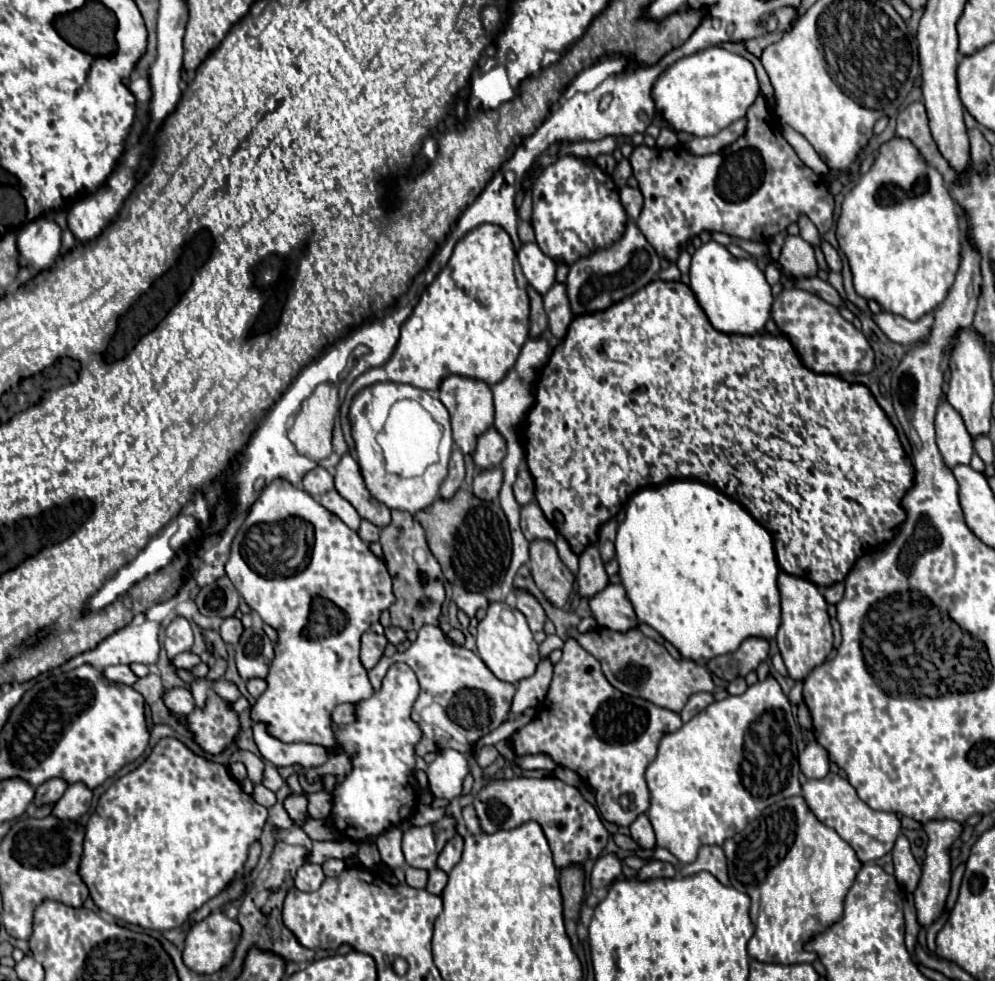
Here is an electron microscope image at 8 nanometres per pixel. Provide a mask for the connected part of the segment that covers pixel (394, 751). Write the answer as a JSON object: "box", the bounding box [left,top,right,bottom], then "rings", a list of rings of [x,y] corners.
{"box":[324,663,420,843],"rings":[[[396,663],[388,669],[382,689],[368,701],[356,703],[356,721],[336,731],[342,749],[352,755],[352,771],[336,789],[334,777],[324,775],[326,789],[334,791],[330,819],[344,837],[356,843],[376,839],[382,831],[396,827],[414,811],[416,791],[410,783],[410,773],[416,763],[414,745],[420,741],[420,729],[410,719],[410,711],[418,691],[414,671],[406,663]]]}

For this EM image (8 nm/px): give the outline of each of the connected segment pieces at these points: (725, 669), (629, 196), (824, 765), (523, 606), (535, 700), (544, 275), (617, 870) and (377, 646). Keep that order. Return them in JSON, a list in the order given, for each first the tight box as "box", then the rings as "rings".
[{"box":[708,637,768,681],"rings":[[[750,637],[738,647],[738,651],[712,659],[708,663],[708,669],[720,679],[732,681],[736,677],[746,677],[750,671],[756,671],[756,667],[766,657],[768,657],[768,641]]]},{"box":[620,187,642,219],"rings":[[[622,187],[620,189],[620,203],[624,205],[624,211],[628,213],[628,217],[636,219],[642,209],[642,193],[632,187]]]},{"box":[800,741,828,779],"rings":[[[816,741],[808,743],[804,753],[800,755],[800,769],[808,779],[822,779],[828,773],[828,753]]]},{"box":[516,593,546,633],"rings":[[[518,593],[516,597],[518,597],[518,605],[516,605],[516,607],[526,615],[532,633],[542,631],[544,621],[546,621],[546,613],[544,613],[544,609],[540,607],[540,603],[538,603],[532,595],[528,595],[528,593]]]},{"box":[510,657,552,715],"rings":[[[546,657],[538,663],[538,669],[532,677],[522,679],[516,685],[516,693],[514,693],[514,699],[510,705],[510,715],[520,715],[524,709],[540,705],[540,701],[544,701],[544,697],[548,693],[550,681],[552,681],[552,663]]]},{"box":[518,243,556,293],"rings":[[[528,243],[518,251],[518,265],[526,277],[526,281],[540,293],[548,293],[548,289],[556,281],[556,261],[544,255],[536,243]]]},{"box":[590,853,622,889],"rings":[[[604,853],[596,859],[596,865],[590,873],[590,885],[594,889],[608,887],[622,873],[622,861],[616,853]]]},{"box":[360,631,388,669],"rings":[[[368,631],[362,635],[362,651],[360,651],[360,661],[366,669],[372,669],[380,657],[384,655],[384,649],[388,645],[388,639],[384,635],[378,635],[374,631]]]}]

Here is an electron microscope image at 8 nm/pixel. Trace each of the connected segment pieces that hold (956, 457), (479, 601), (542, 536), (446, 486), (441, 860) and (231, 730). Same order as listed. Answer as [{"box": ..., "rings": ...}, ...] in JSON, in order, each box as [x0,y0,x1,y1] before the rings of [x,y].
[{"box":[936,401,974,469],"rings":[[[942,401],[938,405],[936,443],[948,469],[954,469],[956,465],[970,465],[970,457],[974,455],[972,437],[968,435],[962,417],[948,401]]]},{"box":[454,591,488,619],"rings":[[[465,591],[462,595],[458,595],[454,601],[456,601],[458,609],[464,611],[470,619],[474,619],[474,615],[480,608],[488,609],[488,599],[482,593]]]},{"box":[520,501,558,543],"rings":[[[536,501],[528,503],[522,507],[522,513],[520,513],[520,525],[522,525],[522,533],[528,541],[550,541],[554,543],[558,539],[558,533],[556,529],[548,523],[548,519],[544,517],[542,509],[538,507]]]},{"box":[440,449,464,499],"rings":[[[454,449],[450,459],[450,473],[440,487],[440,499],[452,499],[454,493],[460,489],[462,481],[464,481],[464,459],[462,459],[462,451]]]},{"box":[438,835,462,873],"rings":[[[456,835],[452,841],[446,843],[446,847],[442,849],[440,857],[438,857],[438,869],[442,869],[444,873],[450,873],[452,867],[460,861],[462,857],[462,837]]]},{"box":[188,695,238,753],"rings":[[[210,695],[206,709],[194,709],[188,715],[188,727],[196,733],[196,743],[208,753],[220,753],[238,733],[238,715],[228,709],[228,701]]]}]

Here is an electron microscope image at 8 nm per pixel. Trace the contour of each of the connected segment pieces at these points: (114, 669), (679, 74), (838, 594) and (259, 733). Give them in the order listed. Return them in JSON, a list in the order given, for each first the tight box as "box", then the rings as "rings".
[{"box":[102,665,138,685],"rings":[[[112,665],[112,667],[106,667],[102,671],[110,681],[114,683],[124,683],[124,685],[134,685],[138,681],[138,677],[134,675],[134,671],[128,667],[128,665]]]},{"box":[652,47,760,137],"rings":[[[708,47],[676,61],[660,75],[652,89],[656,109],[662,111],[670,127],[696,137],[716,135],[732,121],[742,119],[758,95],[760,85],[754,77],[754,65],[742,55],[722,47]]]},{"box":[822,583,844,603],"rings":[[[836,583],[836,585],[826,587],[826,589],[822,589],[822,591],[824,591],[824,599],[826,599],[828,603],[838,603],[838,601],[842,599],[842,595],[844,595],[844,583]]]},{"box":[254,723,328,769],"rings":[[[264,723],[254,725],[254,741],[262,753],[262,757],[274,767],[290,767],[298,765],[302,769],[322,767],[328,759],[328,751],[320,745],[310,743],[282,743],[266,733]]]}]

